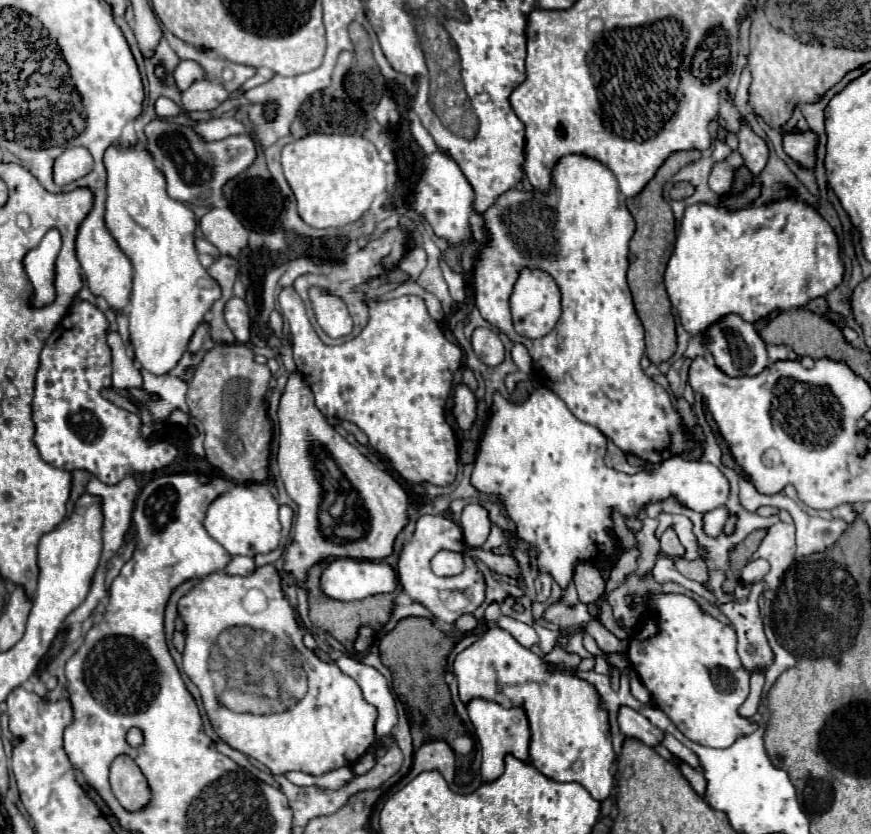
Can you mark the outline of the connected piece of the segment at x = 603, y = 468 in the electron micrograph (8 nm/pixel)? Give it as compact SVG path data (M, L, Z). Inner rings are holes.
M549 389L533 391L531 397L521 405L513 405L501 395L495 395L491 411L493 415L489 419L489 425L479 445L471 483L481 493L497 495L501 499L507 515L517 525L519 537L539 549L539 555L531 559L531 567L551 573L553 579L563 589L573 577L573 569L577 561L589 561L589 559L605 561L619 551L617 541L611 537L611 525L613 525L611 511L619 511L621 515L635 517L637 511L645 507L647 501L665 501L671 495L675 495L685 507L701 513L721 507L727 501L729 483L723 477L723 473L711 463L685 461L679 455L675 455L663 461L659 469L655 471L645 469L637 475L625 475L615 469L609 469L603 461L605 447L607 447L605 435L593 425L579 421L567 409L567 405L563 405L563 401Z

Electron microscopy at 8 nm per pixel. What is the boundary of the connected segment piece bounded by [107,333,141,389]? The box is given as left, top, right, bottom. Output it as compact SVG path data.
M109 333L107 343L113 355L113 387L115 389L135 389L141 387L141 373L137 363L127 357L125 345L121 343L119 333Z

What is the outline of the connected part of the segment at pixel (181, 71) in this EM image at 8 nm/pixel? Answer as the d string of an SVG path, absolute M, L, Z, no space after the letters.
M179 61L179 65L173 69L173 79L179 91L187 89L193 81L203 79L203 69L195 65L195 61Z

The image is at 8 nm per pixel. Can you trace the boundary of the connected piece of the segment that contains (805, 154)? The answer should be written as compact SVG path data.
M789 131L783 137L783 147L785 153L795 159L799 165L813 169L815 165L815 145L817 145L817 135L813 131L805 131L805 133L797 133L797 131Z

